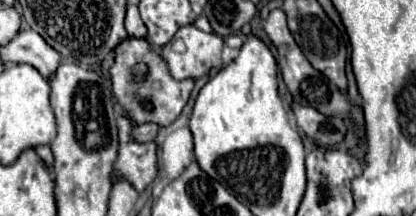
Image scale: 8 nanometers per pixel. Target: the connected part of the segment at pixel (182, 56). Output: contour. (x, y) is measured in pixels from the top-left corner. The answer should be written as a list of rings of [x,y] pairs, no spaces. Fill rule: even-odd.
[[[194,25],[178,29],[176,37],[164,45],[162,59],[168,63],[174,79],[198,79],[210,69],[222,67],[224,39],[216,33],[204,33]]]

